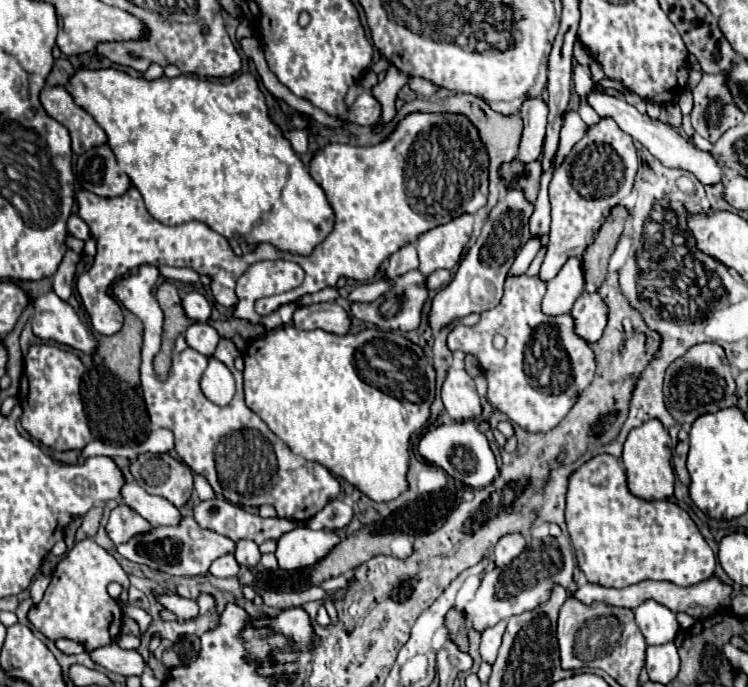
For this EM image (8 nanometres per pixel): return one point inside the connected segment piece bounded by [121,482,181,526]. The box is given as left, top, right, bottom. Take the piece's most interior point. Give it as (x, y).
(157, 510)

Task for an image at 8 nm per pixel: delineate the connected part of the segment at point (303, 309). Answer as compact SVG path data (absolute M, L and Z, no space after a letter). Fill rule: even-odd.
M319 302L309 306L299 306L293 314L293 326L299 330L321 328L331 334L347 334L351 328L351 320L341 304Z

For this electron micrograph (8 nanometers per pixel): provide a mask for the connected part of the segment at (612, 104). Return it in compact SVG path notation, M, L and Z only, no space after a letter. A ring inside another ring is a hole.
M595 90L591 96L589 96L589 104L597 110L597 114L601 118L607 118L611 116L619 128L627 134L631 134L637 142L641 142L657 160L661 160L661 164L665 164L667 168L681 168L681 170L687 170L691 174L695 174L695 178L701 182L701 184L719 184L723 182L725 174L723 174L723 164L721 160L711 154L711 152L703 152L699 148L695 148L685 136L681 136L673 126L669 124L663 124L661 120L653 120L641 112L637 112L637 108L633 108L631 104L627 104L623 98L615 98L615 96L609 96L605 92L599 92Z

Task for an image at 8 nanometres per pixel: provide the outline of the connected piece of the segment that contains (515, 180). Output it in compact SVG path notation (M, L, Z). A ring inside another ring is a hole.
M513 160L513 162L501 166L501 178L507 180L507 188L513 188L513 184L517 184L517 188L521 188L525 192L529 202L537 200L541 174L543 174L541 160L535 160L531 164L521 164L521 162Z

